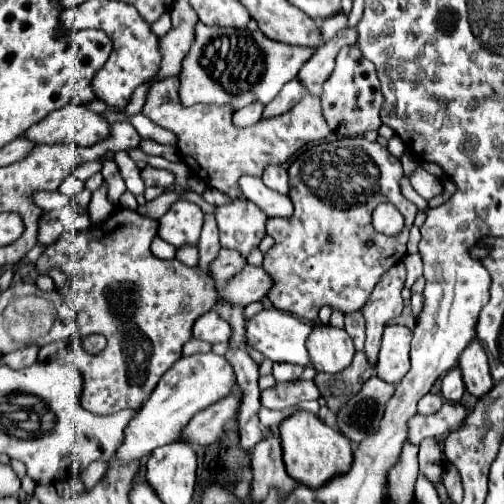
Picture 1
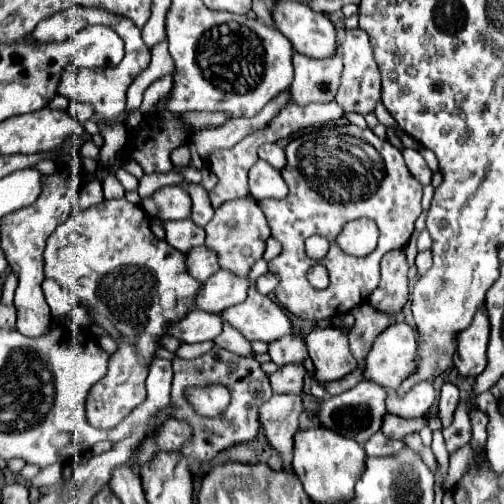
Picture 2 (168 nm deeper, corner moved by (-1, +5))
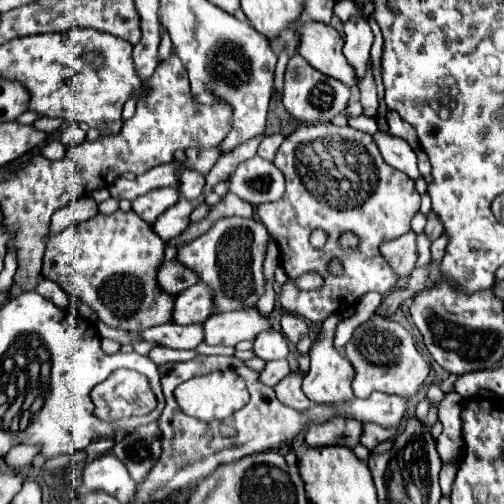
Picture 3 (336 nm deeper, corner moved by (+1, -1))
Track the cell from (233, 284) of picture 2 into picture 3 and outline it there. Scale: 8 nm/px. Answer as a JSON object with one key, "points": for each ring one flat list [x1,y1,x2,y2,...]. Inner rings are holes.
{"points":[[204,284,190,286,188,290,182,290,174,296,174,310,172,310,172,322,176,324,202,324,208,316,214,312,212,294]]}

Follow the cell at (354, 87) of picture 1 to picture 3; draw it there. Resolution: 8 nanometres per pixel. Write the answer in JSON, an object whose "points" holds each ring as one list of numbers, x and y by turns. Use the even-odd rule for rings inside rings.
{"points":[[360,12,344,22,344,40,344,56,356,68,358,78,362,78,366,72,366,62,370,58,372,30]]}

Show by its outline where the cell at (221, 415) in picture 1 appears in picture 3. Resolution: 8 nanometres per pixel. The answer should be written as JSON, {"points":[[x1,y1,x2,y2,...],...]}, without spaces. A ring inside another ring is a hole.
{"points":[[158,422,136,428,132,434,124,436,124,440,116,442,112,450,116,458,120,458,120,462,124,462,128,468,132,480,140,484,158,462,162,452]]}

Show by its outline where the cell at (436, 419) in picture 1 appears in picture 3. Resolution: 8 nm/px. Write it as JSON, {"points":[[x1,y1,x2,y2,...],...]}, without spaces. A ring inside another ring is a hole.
{"points":[[364,424,364,434,360,434,360,444,366,448,374,448,384,440,390,440,396,434,396,430,390,428,382,428,378,424]]}

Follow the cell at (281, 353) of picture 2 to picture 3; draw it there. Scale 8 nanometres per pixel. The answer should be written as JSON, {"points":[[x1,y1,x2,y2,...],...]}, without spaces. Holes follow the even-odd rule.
{"points":[[268,328,264,330,264,334,258,334,258,338,254,338,252,342,252,352,262,358,264,362,268,360,280,360,288,356,288,340,282,332]]}

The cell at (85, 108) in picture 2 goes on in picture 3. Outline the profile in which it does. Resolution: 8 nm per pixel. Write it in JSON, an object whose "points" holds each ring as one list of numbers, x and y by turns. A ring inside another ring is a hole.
{"points":[[38,118,34,124,32,124,36,130,40,130,40,132,46,132,46,134,52,134,54,130,58,130,60,126,62,126,62,120,58,120,58,118]]}

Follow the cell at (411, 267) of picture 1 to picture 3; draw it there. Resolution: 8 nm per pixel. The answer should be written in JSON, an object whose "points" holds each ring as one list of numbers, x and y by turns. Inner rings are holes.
{"points":[[428,214,428,224,426,224,428,238,436,240,442,232,444,232,444,224,440,222,440,218,436,218,436,214]]}

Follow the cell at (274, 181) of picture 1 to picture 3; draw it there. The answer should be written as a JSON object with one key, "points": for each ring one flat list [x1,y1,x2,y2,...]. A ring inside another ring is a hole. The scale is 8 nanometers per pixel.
{"points":[[266,134,266,136,262,138,260,146,258,146,258,156,272,162,274,156,276,156,276,150,278,150,280,144,282,144,282,140,284,140,282,134,270,134,270,136]]}

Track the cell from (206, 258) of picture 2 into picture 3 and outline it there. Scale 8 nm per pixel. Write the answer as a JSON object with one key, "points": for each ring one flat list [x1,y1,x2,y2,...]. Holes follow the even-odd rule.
{"points":[[170,260,170,262,164,262,160,266,160,270,156,272,156,282,158,282,160,290,174,296,174,294,194,286,198,282,198,276,192,270,188,270,186,266,182,266,180,262]]}

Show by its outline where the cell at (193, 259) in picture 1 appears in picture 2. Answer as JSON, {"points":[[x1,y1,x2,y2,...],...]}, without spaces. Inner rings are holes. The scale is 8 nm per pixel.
{"points":[[178,220,178,222,164,222,166,242,180,252,190,252,190,248,204,246,204,228,198,228,192,220]]}

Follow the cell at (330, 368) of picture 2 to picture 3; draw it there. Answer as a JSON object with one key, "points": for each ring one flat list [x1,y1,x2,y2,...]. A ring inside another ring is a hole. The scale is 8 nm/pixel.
{"points":[[332,314,332,318,326,318,324,324,322,324,322,330,318,334,318,340,312,344,310,348,310,358,312,358,312,364,310,364,310,370,308,374,304,376,304,382,302,382,302,392,306,394,306,398,310,402,316,402,316,404,336,404,336,402,348,402,354,398,354,392,352,392,352,378,354,378,354,370,352,366,348,364,348,360,344,358,342,352,338,352,334,346,332,346,332,340,334,340,334,330,336,330,336,324,340,322,340,314]]}

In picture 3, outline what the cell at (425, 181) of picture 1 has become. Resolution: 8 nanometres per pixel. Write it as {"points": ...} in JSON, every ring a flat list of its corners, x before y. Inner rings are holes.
{"points":[[378,130,374,134,374,142,376,142,376,146,378,146,378,150,380,150,386,164,402,170,412,180,416,180,420,176,418,166,416,166,416,154,414,154,412,146,406,140,396,138,390,132]]}

